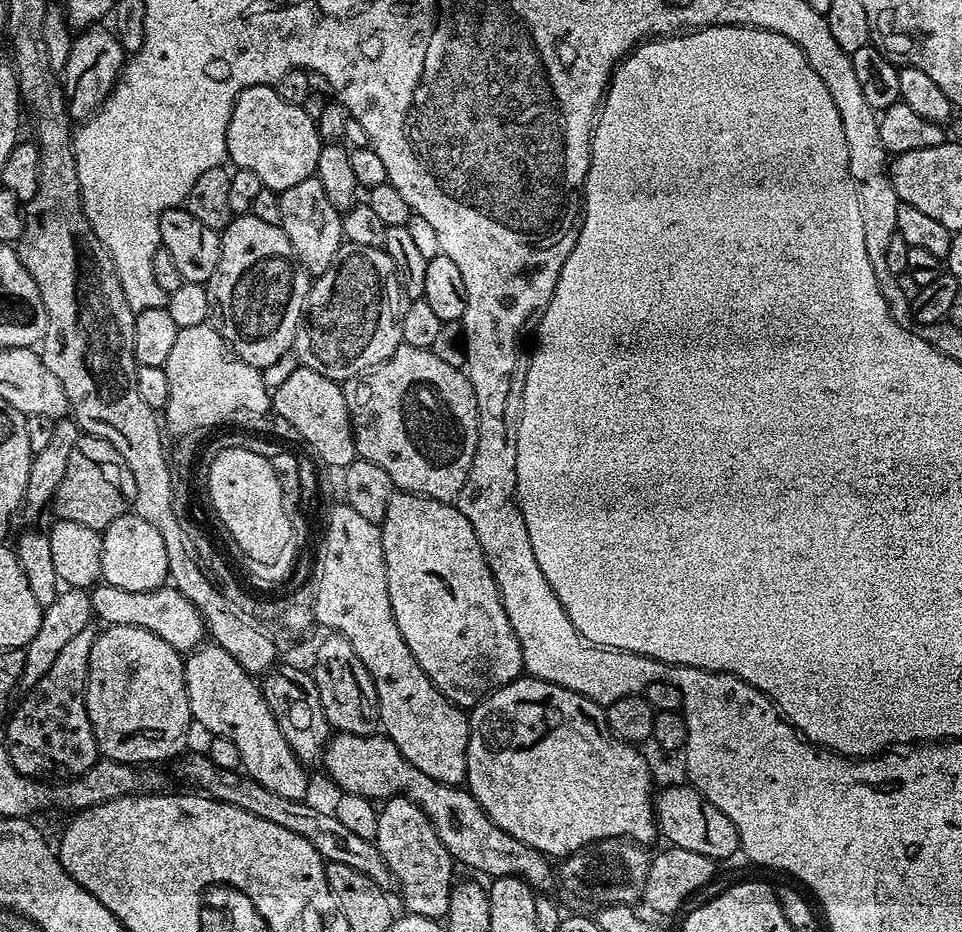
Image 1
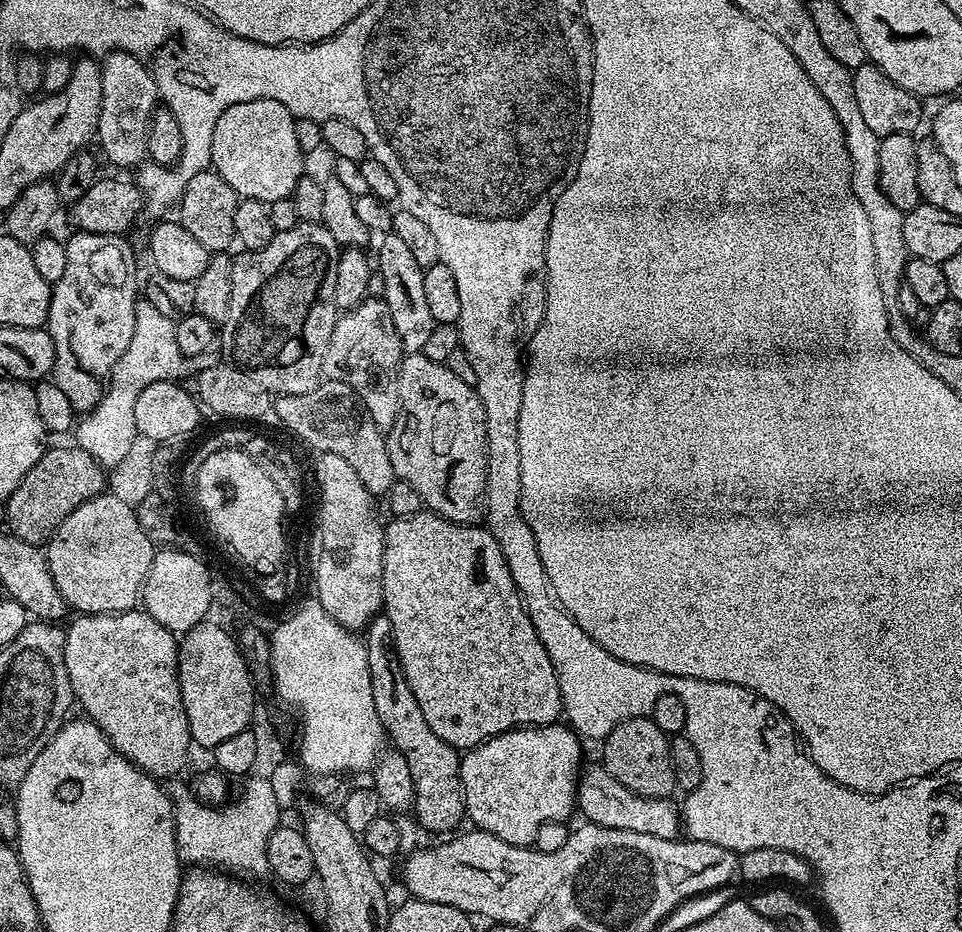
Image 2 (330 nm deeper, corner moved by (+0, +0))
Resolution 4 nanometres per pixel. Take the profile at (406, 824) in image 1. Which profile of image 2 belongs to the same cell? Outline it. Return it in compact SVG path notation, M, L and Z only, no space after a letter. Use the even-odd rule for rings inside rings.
M383 614L373 618L368 624L362 636L364 649L366 650L366 662L370 662L370 690L374 690L374 710L378 714L378 722L384 727L387 739L392 740L391 747L405 756L410 766L410 775L414 781L416 796L413 798L412 807L416 820L428 832L448 832L461 827L460 819L465 819L464 789L460 787L460 761L461 753L451 748L434 730L430 730L430 722L426 722L421 708L418 707L418 698L414 698L414 690L404 677L404 671L400 665L400 659L396 657L396 643L392 637L390 618Z

